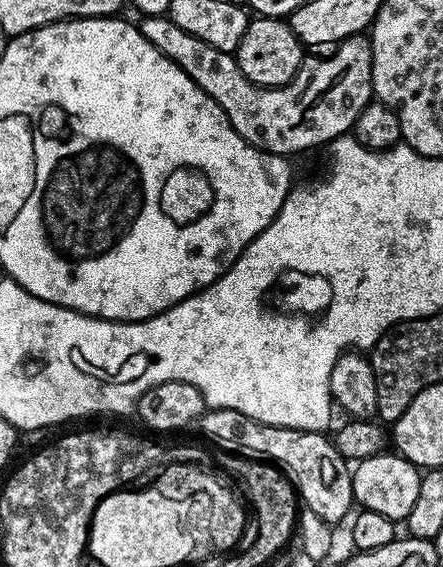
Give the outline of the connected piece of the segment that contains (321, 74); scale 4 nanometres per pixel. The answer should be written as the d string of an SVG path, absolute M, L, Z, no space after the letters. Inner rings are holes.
M141 16L139 27L143 38L171 62L178 64L227 114L231 126L249 144L263 152L276 152L288 157L289 152L328 145L336 136L352 129L355 118L374 99L373 46L368 35L349 36L332 49L330 56L302 59L301 69L279 88L261 88L252 84L239 70L236 55L207 46L203 38L187 34L164 16Z

